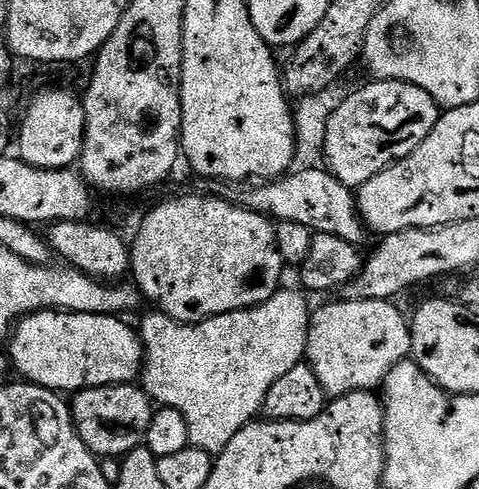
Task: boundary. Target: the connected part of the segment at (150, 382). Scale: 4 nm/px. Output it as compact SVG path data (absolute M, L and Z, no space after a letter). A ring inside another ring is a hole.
M279 290L258 308L219 314L198 324L180 324L153 310L139 327L143 349L140 383L154 405L179 410L179 414L183 414L192 447L210 454L223 451L239 430L258 419L267 390L275 386L275 381L283 378L287 370L295 370L295 366L306 359L311 307L305 301L304 291L285 291Z

